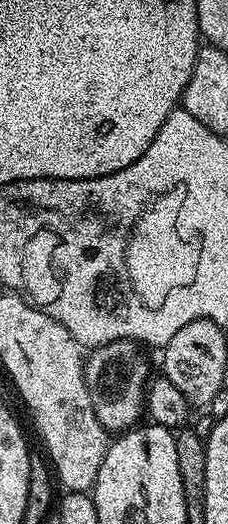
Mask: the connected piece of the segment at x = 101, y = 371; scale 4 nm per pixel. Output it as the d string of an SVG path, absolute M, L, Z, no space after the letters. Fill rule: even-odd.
M118 340L101 345L86 357L87 388L91 391L91 401L97 418L108 433L126 432L128 428L140 423L139 415L144 415L144 393L149 373L147 374L147 360L139 352L142 352L140 345L135 341Z

